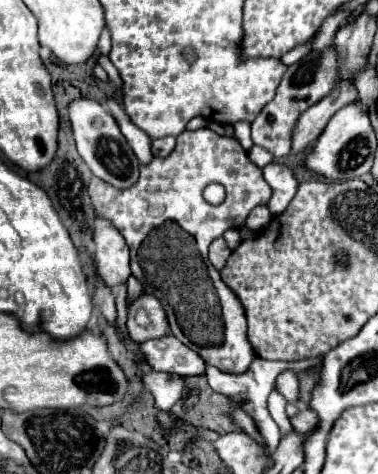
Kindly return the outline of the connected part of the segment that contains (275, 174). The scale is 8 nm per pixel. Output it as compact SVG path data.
M278 162L266 164L262 168L262 174L264 174L264 180L272 188L272 198L268 202L268 210L272 214L280 214L290 204L290 198L294 198L296 188L298 188L298 180L294 178L294 174L288 166L278 164Z

